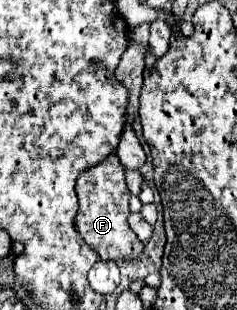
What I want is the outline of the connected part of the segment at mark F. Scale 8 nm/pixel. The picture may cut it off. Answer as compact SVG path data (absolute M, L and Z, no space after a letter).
M116 153L108 155L98 165L88 167L78 177L76 193L78 193L78 203L80 203L80 209L76 215L76 231L90 245L90 249L96 251L102 261L114 261L114 263L136 261L142 255L144 245L128 227L130 191L124 179L124 167L120 167Z

